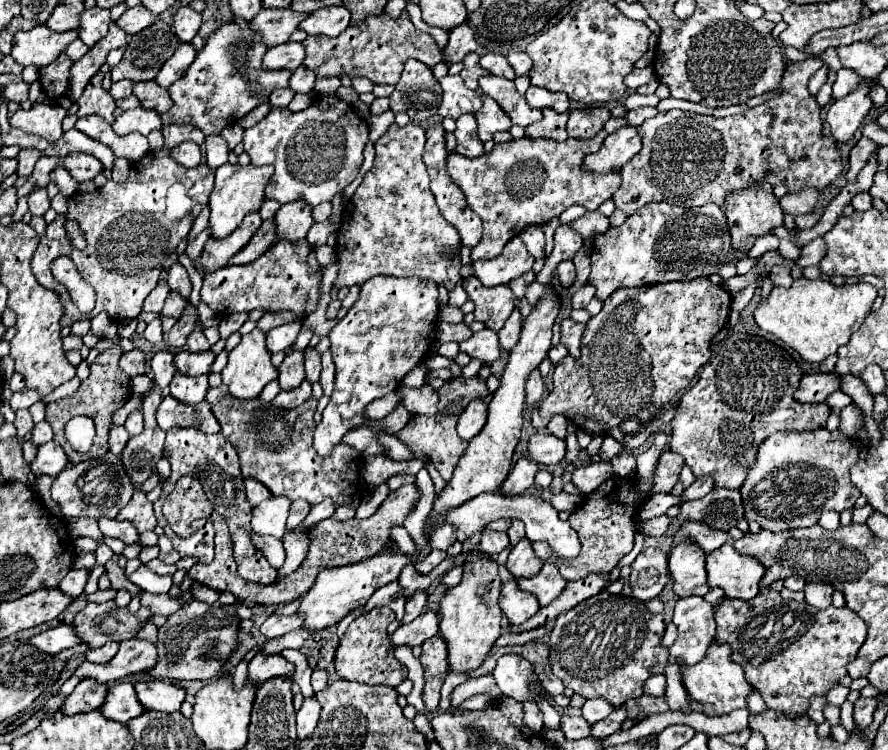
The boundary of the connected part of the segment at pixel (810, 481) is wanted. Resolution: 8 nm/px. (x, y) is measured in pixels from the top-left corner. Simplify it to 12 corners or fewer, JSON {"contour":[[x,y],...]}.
{"contour":[[840,430],[776,432],[740,488],[764,530],[854,508]]}

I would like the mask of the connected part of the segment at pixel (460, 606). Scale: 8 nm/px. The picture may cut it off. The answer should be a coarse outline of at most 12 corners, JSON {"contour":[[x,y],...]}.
{"contour":[[472,550],[440,602],[450,672],[476,670],[500,636],[500,576]]}

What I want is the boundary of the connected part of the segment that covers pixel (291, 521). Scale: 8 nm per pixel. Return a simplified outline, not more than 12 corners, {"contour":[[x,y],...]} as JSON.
{"contour":[[304,500],[292,502],[288,528],[296,526],[310,512],[310,504]]}

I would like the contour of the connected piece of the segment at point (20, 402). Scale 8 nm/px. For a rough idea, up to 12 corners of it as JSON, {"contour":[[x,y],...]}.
{"contour":[[20,390],[10,398],[12,410],[30,408],[42,400],[36,390]]}

